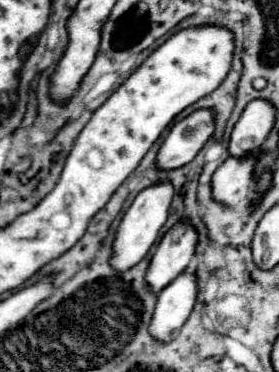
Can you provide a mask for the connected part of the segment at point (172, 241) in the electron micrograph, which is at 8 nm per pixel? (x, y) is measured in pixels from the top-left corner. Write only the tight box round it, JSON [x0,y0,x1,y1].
[145,220,197,292]

